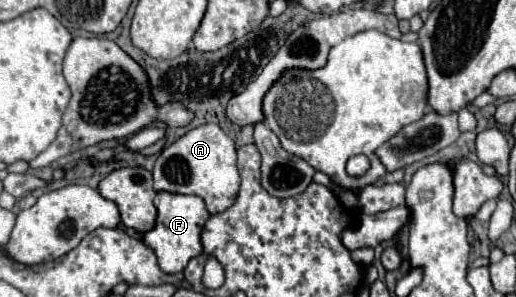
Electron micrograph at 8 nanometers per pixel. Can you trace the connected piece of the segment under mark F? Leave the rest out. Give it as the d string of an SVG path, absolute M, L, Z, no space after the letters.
M158 192L154 204L158 208L158 218L156 218L156 226L144 234L144 244L148 244L156 252L158 264L164 272L168 274L182 272L192 258L202 254L200 232L204 228L204 222L210 218L210 214L204 206L204 200L198 196Z

